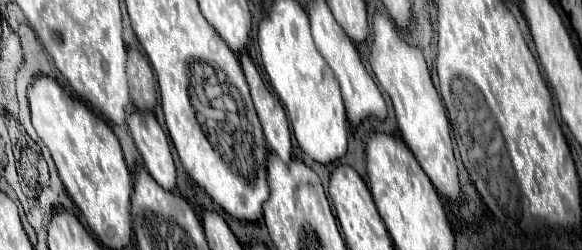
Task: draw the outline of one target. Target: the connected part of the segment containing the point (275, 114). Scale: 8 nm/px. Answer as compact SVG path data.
M243 49L239 53L239 63L245 71L245 77L247 77L247 83L251 89L251 97L253 97L259 121L263 125L263 133L265 133L265 141L267 141L269 149L275 151L285 163L289 163L293 147L291 147L291 131L289 131L289 123L287 123L283 105L269 91L263 75L259 73L259 69L253 63L247 49Z

